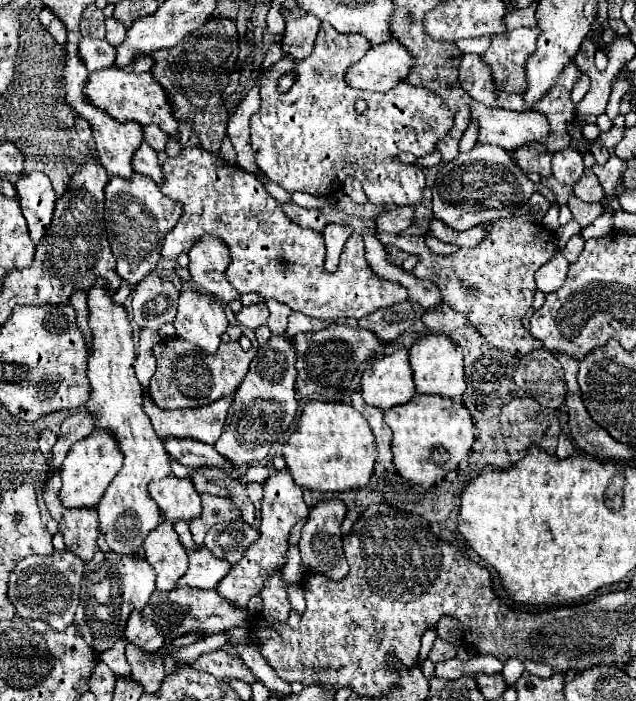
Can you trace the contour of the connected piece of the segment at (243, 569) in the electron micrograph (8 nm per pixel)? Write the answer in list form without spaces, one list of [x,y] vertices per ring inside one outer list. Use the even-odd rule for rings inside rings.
[[[288,469],[276,471],[274,475],[270,475],[264,483],[264,499],[262,499],[262,517],[260,517],[260,539],[254,541],[244,557],[232,565],[232,569],[228,571],[228,575],[220,581],[220,587],[216,587],[216,591],[220,591],[220,595],[224,595],[224,599],[232,599],[232,603],[236,603],[236,607],[246,607],[246,603],[250,601],[250,597],[260,593],[262,583],[266,581],[266,577],[276,569],[284,565],[284,555],[288,549],[288,533],[290,529],[304,517],[308,517],[308,507],[302,499],[302,489],[294,483],[292,475]]]

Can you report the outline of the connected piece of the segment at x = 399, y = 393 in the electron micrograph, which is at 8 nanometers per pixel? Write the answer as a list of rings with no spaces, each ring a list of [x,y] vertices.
[[[400,347],[392,355],[376,361],[362,375],[362,397],[368,405],[390,409],[410,401],[414,391],[412,369],[408,363],[408,349]]]

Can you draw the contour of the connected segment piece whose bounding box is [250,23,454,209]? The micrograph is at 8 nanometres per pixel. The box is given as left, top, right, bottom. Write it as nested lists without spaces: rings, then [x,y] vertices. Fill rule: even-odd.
[[[320,23],[314,49],[304,61],[294,61],[286,55],[266,70],[260,84],[260,109],[250,119],[250,141],[256,165],[268,179],[280,183],[286,191],[332,195],[342,189],[344,177],[356,177],[364,185],[370,203],[380,209],[388,209],[394,205],[418,205],[424,199],[424,171],[418,171],[416,165],[402,163],[398,155],[406,151],[418,157],[432,153],[436,149],[436,143],[452,129],[452,111],[448,111],[444,99],[422,85],[402,83],[388,93],[348,87],[348,83],[344,83],[344,75],[348,67],[352,67],[352,63],[364,57],[368,47],[370,43],[362,35],[340,35],[330,23]],[[284,73],[294,73],[294,85],[288,93],[282,95],[278,93],[276,85],[278,77]],[[358,99],[364,99],[368,103],[368,109],[364,113],[358,113],[354,109],[354,103]]]

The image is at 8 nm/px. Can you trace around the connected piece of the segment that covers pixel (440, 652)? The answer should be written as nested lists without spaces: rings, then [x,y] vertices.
[[[436,639],[434,641],[434,645],[432,645],[432,649],[430,649],[430,655],[428,655],[428,659],[430,661],[446,661],[446,659],[454,659],[456,657],[456,647],[454,645],[450,645],[450,643],[446,643],[444,639]]]

